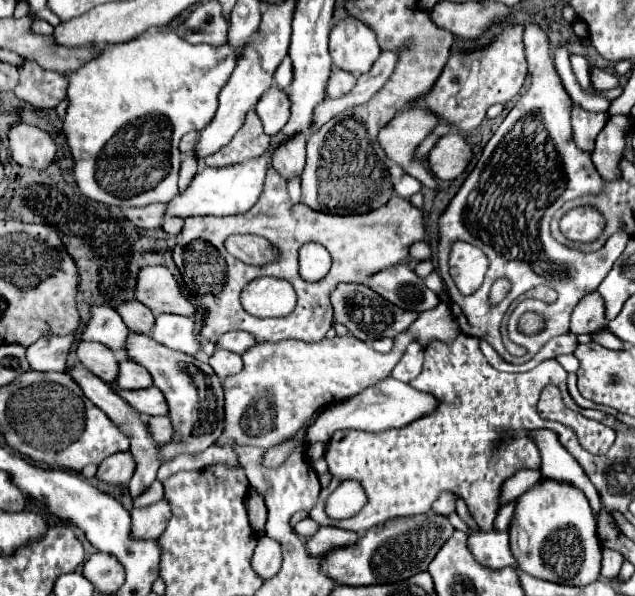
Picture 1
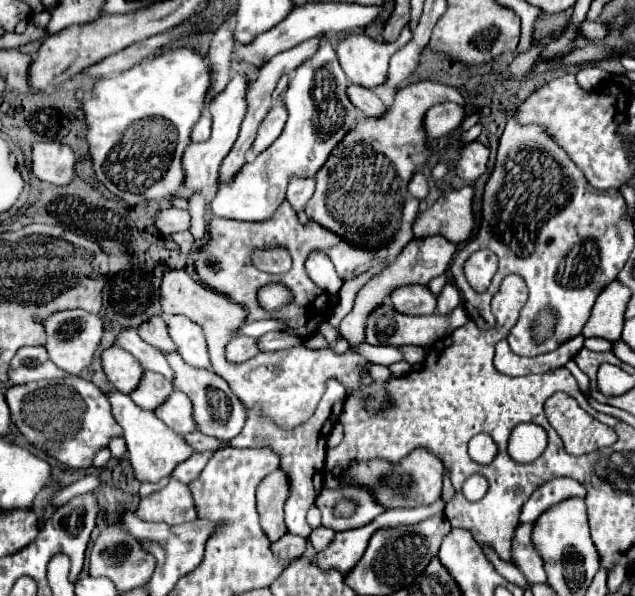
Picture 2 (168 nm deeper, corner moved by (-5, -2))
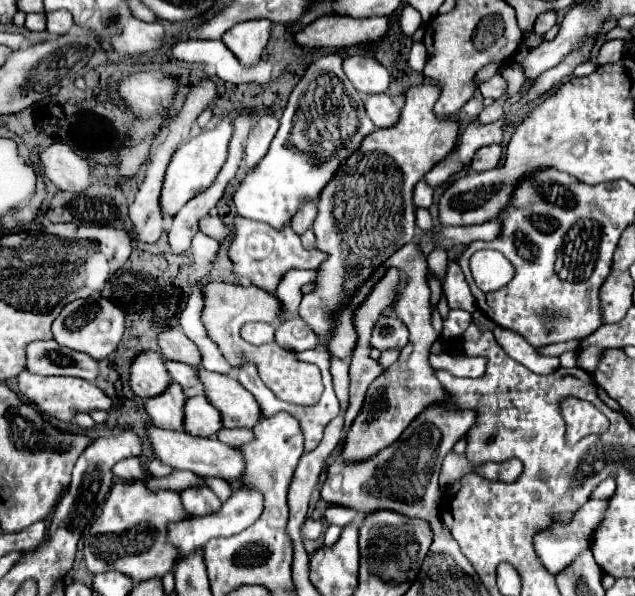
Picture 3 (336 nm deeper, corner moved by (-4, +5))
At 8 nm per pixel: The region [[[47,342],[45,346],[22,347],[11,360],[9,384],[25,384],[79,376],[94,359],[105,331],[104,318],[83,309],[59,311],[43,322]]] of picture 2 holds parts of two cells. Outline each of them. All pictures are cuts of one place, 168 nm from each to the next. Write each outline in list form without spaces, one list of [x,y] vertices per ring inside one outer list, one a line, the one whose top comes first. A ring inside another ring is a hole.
[[[71,309],[52,314],[43,325],[47,336],[45,346],[51,362],[71,376],[79,376],[81,371],[92,363],[96,349],[102,342],[105,331],[104,318],[83,309]]]
[[[46,346],[22,347],[11,360],[9,384],[25,384],[71,377],[70,373],[55,366]]]

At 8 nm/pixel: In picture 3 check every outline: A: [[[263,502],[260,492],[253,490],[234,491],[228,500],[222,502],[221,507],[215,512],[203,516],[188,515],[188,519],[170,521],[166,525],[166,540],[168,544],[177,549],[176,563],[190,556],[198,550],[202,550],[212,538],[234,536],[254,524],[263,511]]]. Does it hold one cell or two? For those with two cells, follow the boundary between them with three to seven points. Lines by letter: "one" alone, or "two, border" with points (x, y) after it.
A: one

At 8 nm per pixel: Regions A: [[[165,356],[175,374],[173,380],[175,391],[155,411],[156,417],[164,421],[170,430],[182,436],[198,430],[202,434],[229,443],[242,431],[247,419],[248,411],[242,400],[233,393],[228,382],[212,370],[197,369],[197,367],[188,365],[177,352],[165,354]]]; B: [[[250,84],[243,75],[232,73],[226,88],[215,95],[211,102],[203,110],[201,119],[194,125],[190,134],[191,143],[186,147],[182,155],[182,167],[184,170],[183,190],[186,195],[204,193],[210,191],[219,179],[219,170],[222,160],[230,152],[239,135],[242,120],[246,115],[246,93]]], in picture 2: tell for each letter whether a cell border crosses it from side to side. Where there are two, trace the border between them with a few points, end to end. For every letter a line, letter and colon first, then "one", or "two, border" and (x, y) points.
A: two, border (175, 390), (181, 390), (192, 403), (192, 415), (197, 429)
B: two, border (206, 108), (212, 119), (209, 137), (202, 141), (191, 142)

